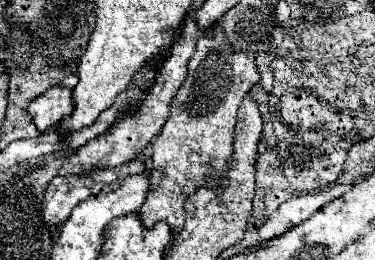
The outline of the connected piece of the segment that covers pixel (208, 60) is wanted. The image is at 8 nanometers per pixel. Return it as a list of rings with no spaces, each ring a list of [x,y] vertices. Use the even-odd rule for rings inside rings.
[[[219,26],[213,36],[199,38],[197,50],[189,60],[189,76],[173,98],[171,116],[151,146],[155,168],[151,182],[155,188],[139,208],[145,226],[165,220],[175,234],[181,232],[185,222],[183,202],[197,186],[205,186],[205,166],[211,164],[217,172],[221,172],[221,176],[225,176],[227,160],[233,154],[233,128],[239,102],[251,92],[259,78],[255,58],[245,52],[231,50]]]

